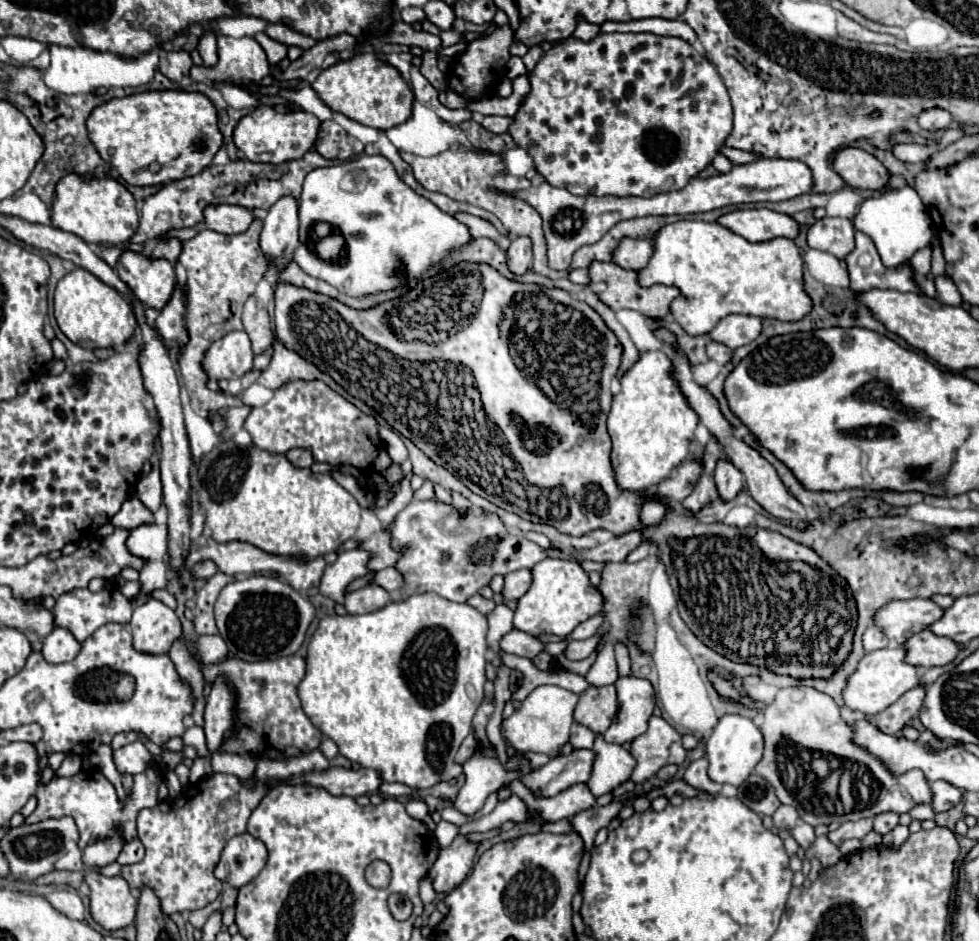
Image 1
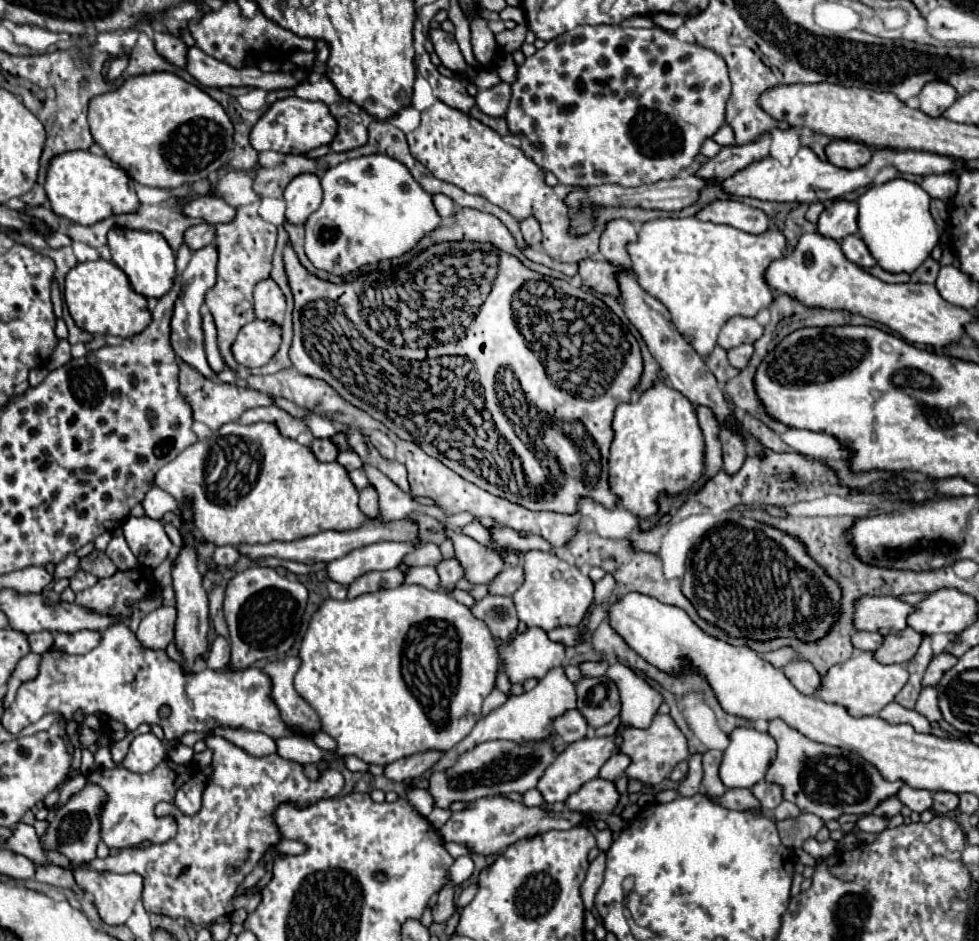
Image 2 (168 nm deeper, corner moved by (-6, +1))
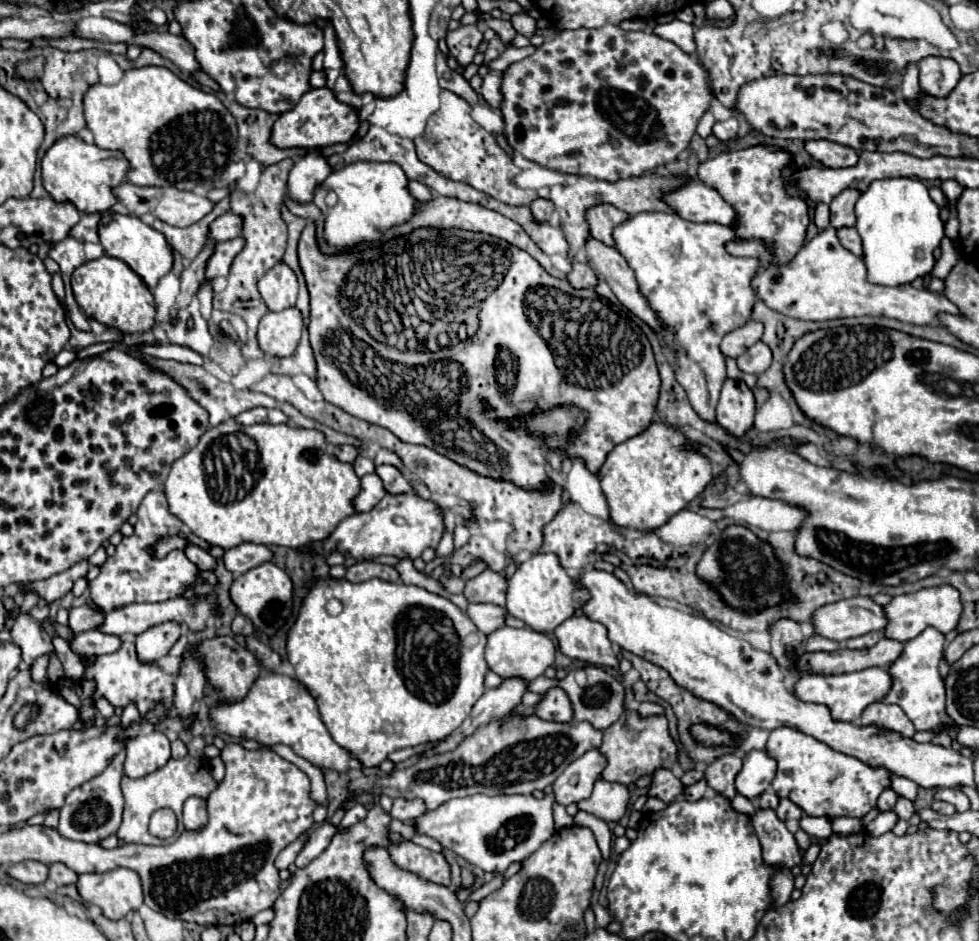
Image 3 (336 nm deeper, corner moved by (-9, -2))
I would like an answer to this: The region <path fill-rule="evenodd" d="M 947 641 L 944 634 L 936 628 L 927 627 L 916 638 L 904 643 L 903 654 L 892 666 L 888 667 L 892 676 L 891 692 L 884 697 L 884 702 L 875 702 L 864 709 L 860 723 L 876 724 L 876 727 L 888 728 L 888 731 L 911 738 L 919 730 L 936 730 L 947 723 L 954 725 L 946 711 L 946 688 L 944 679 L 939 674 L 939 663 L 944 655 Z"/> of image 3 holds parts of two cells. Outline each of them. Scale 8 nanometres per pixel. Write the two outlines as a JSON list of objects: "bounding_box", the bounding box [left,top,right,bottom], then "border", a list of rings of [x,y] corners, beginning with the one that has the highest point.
[{"bounding_box":[884,627,954,732],"border":[[[927,627],[919,636],[904,643],[903,654],[888,667],[892,676],[892,687],[891,692],[884,697],[884,703],[896,704],[903,708],[908,720],[911,720],[917,731],[939,732],[944,723],[954,725],[951,717],[947,715],[946,688],[938,669],[946,645],[944,634],[938,632],[936,628]]]},{"bounding_box":[860,702,917,738],"border":[[[884,702],[868,705],[864,709],[860,723],[862,725],[876,724],[876,727],[888,728],[888,731],[897,732],[907,738],[915,736],[917,732],[903,708]]]}]

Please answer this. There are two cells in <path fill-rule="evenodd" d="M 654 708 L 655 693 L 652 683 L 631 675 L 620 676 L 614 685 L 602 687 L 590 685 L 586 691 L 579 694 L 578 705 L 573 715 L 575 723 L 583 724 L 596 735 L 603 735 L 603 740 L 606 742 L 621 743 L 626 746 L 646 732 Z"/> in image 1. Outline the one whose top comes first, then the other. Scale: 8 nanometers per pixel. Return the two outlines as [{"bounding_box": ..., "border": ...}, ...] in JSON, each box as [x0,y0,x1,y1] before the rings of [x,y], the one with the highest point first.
[{"bounding_box":[603,676,655,746],"border":[[[620,676],[613,685],[617,690],[618,710],[603,740],[626,746],[642,736],[655,708],[652,683],[643,678]]]},{"bounding_box":[575,684,617,735],"border":[[[613,684],[602,687],[590,685],[579,694],[575,707],[575,723],[583,724],[596,735],[604,735],[617,714],[617,690]]]}]

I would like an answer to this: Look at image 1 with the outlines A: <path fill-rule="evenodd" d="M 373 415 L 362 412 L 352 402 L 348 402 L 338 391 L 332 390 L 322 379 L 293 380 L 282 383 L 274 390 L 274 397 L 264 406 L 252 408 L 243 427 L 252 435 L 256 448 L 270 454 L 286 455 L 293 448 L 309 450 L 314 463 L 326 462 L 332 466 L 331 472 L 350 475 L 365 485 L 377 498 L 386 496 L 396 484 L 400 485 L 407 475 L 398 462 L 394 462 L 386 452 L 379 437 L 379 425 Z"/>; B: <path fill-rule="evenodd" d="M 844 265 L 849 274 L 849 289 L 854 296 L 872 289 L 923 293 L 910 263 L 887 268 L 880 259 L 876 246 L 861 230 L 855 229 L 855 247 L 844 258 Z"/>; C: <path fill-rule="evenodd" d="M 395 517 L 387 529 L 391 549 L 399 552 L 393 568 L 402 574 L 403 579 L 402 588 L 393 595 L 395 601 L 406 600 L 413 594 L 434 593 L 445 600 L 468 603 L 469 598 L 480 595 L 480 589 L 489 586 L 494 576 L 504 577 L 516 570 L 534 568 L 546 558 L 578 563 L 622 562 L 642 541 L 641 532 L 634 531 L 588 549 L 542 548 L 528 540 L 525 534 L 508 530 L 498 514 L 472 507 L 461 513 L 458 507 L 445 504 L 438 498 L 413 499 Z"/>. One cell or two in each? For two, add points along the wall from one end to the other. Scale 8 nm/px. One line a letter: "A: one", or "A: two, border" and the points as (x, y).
A: one
B: one
C: one

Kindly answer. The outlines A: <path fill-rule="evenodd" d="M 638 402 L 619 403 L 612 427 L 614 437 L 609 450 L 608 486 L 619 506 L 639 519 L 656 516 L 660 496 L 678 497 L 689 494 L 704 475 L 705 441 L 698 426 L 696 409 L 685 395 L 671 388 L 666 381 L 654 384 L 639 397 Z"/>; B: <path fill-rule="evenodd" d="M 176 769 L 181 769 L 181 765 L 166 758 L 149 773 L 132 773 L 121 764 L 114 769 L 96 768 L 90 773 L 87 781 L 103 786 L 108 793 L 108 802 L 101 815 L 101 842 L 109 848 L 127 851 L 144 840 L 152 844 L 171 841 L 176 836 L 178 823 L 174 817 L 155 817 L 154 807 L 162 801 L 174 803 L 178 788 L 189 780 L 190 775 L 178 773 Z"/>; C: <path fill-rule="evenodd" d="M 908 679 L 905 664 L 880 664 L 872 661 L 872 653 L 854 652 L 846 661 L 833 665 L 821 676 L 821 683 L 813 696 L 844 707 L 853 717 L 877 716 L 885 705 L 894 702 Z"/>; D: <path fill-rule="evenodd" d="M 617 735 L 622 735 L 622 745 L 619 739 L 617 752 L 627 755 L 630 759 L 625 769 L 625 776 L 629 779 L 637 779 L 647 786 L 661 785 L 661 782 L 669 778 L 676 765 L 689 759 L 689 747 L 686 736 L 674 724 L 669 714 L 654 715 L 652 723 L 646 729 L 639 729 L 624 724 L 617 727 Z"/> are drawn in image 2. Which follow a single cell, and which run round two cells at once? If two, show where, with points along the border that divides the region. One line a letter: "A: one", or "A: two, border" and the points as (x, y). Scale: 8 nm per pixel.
A: one
B: one
C: one
D: one

